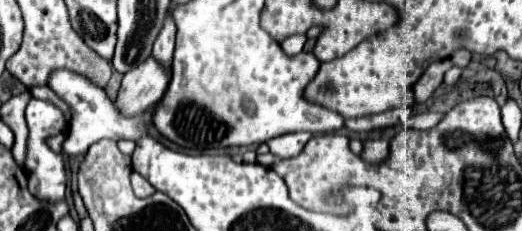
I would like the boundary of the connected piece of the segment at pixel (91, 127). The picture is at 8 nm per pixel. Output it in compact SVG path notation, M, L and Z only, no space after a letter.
M54 71L50 75L48 87L60 97L64 99L70 109L72 109L72 121L70 121L70 131L66 133L66 139L62 143L62 151L66 155L82 155L88 151L88 147L104 137L112 137L112 139L132 139L138 141L140 137L150 133L152 127L152 115L154 115L154 107L144 111L142 115L136 117L122 117L118 115L118 111L114 109L114 103L106 97L106 93L96 87L92 81L82 79L80 75L72 73L72 71Z

